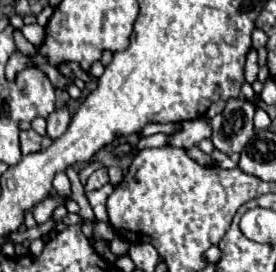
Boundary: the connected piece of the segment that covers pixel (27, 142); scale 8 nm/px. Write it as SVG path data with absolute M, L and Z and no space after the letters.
M23 130L21 132L21 152L31 154L41 150L41 136L35 130Z

